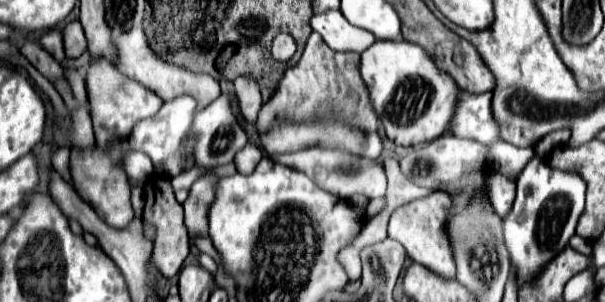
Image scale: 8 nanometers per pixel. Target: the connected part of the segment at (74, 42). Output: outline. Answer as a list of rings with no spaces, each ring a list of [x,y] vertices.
[[[79,20],[69,22],[63,28],[63,46],[65,46],[67,58],[79,58],[85,52],[87,40],[85,40],[85,34],[83,34],[83,28],[81,28]]]

